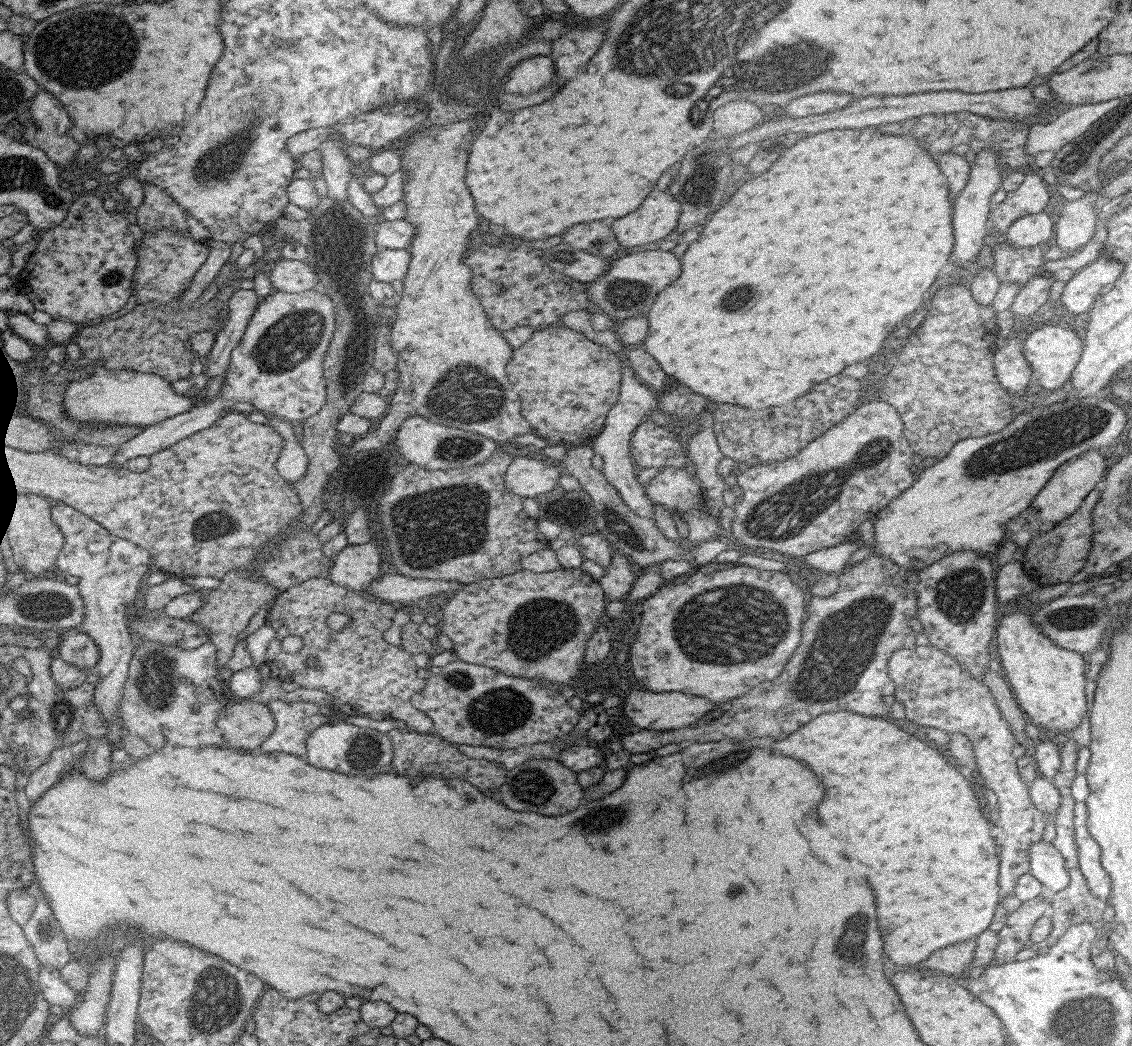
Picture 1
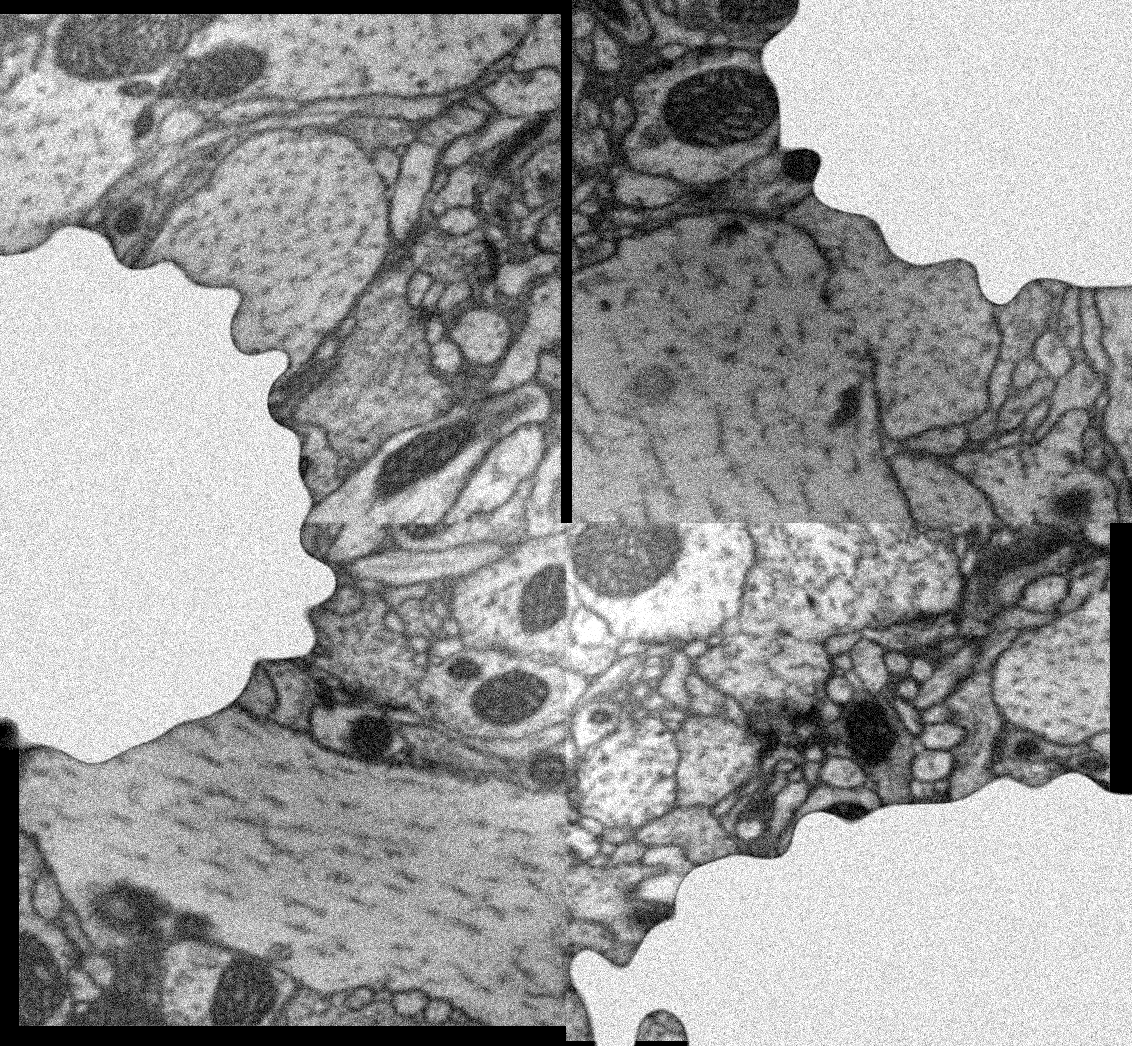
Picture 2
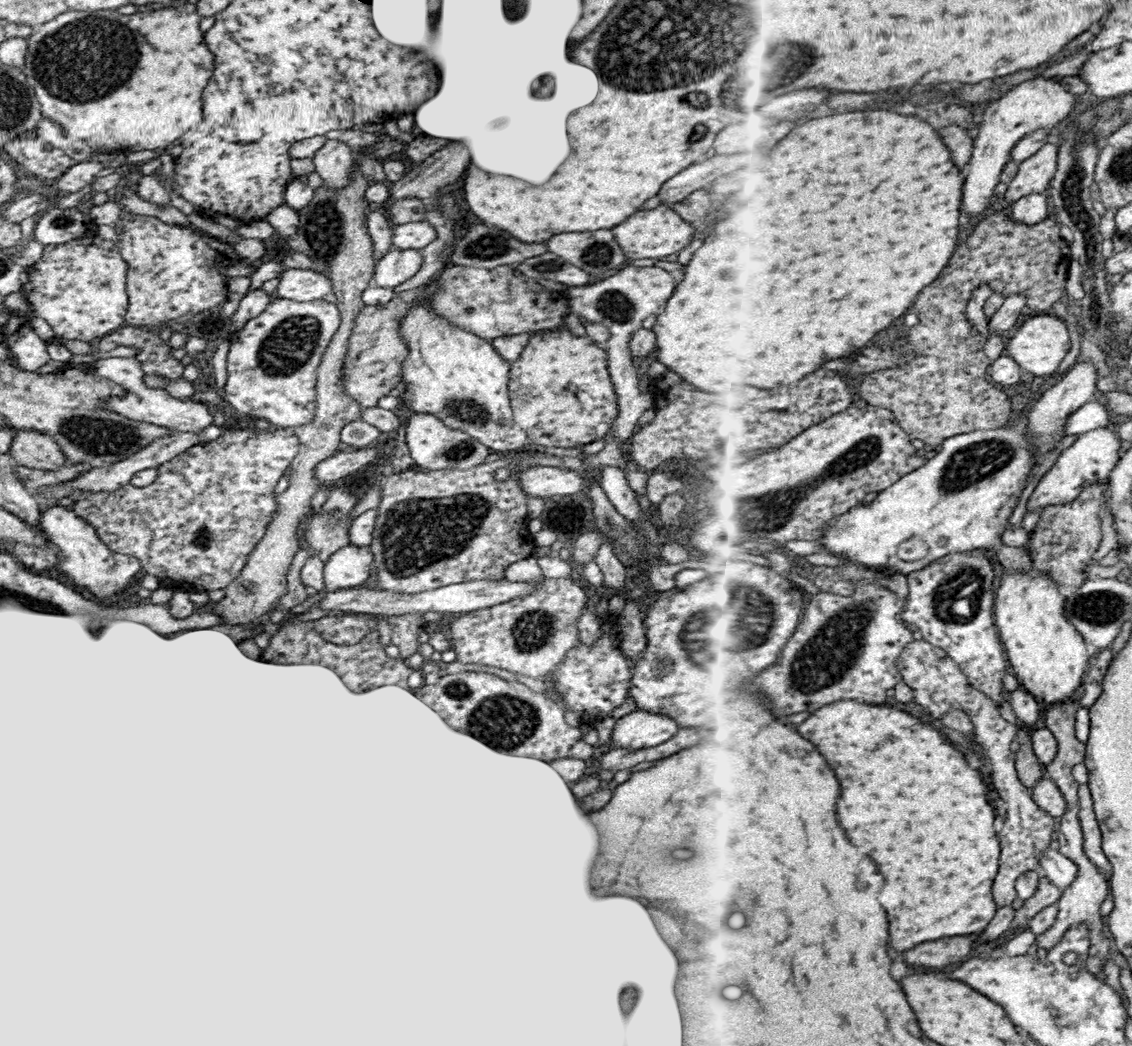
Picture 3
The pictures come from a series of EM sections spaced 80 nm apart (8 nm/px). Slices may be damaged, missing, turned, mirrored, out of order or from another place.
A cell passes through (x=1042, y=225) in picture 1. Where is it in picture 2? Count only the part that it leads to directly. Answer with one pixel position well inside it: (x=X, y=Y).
(x=457, y=221)

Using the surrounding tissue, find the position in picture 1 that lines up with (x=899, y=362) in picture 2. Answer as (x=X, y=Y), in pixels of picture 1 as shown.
(x=902, y=886)

